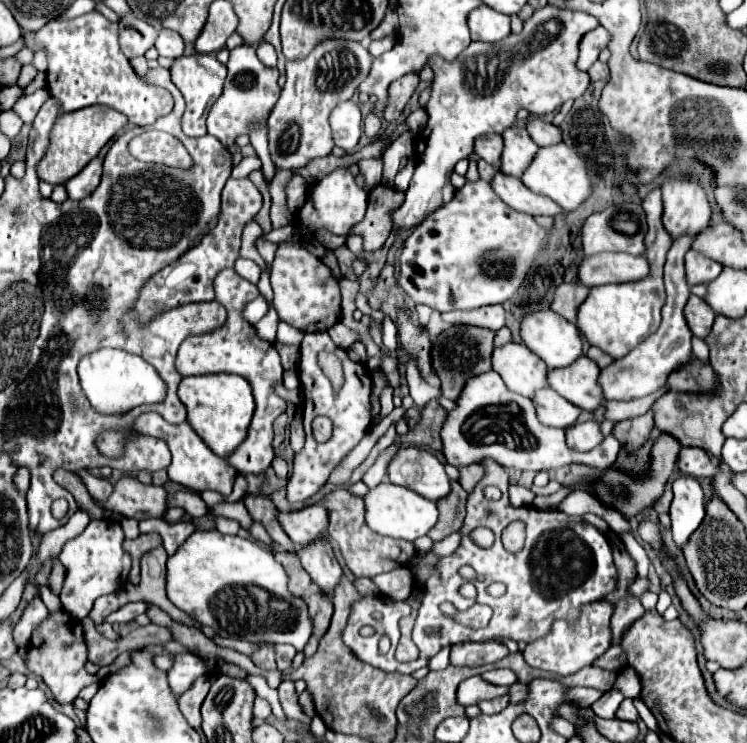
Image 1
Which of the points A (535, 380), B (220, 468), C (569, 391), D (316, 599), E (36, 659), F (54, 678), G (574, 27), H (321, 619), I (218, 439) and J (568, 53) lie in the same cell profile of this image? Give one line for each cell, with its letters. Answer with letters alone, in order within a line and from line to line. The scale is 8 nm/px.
A
B
C
D H
E F
G J
I

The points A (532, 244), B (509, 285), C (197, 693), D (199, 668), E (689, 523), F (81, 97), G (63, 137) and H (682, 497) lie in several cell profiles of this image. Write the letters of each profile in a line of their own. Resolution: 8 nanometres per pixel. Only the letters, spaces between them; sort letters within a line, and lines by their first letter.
A B
C
D
E H
F
G

